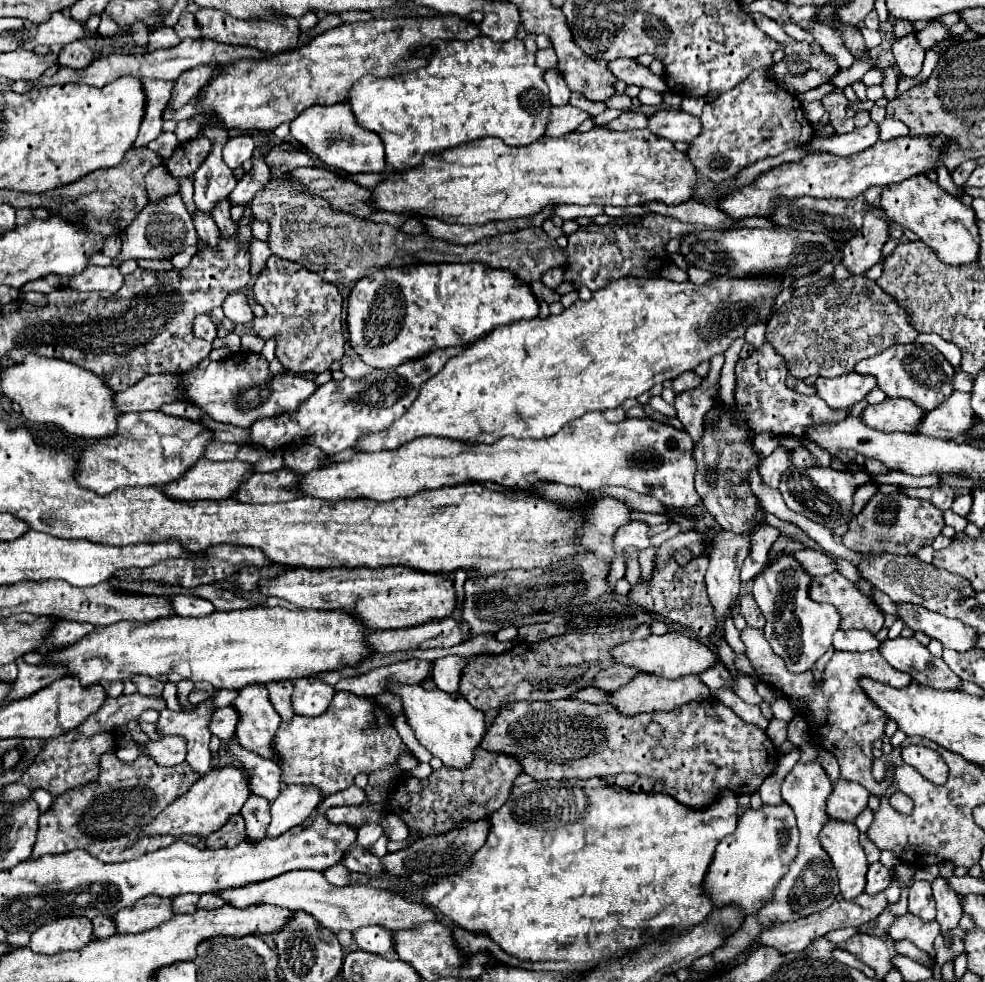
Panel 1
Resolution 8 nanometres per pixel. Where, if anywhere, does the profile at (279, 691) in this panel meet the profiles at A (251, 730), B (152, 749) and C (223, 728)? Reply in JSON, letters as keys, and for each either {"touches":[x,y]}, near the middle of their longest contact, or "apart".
{"A":{"touches":[273,705]},"B":"apart","C":"apart"}

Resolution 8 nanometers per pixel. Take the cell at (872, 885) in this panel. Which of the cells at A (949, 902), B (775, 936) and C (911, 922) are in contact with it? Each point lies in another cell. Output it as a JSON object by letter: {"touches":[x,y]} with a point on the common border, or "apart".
{"A":"apart","B":{"touches":[874,893]},"C":"apart"}

